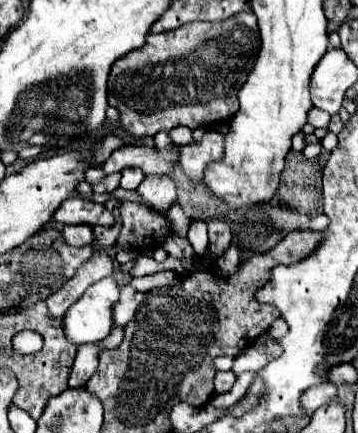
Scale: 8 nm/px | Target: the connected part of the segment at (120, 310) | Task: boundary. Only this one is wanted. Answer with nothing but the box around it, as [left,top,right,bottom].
[113,285,143,327]

